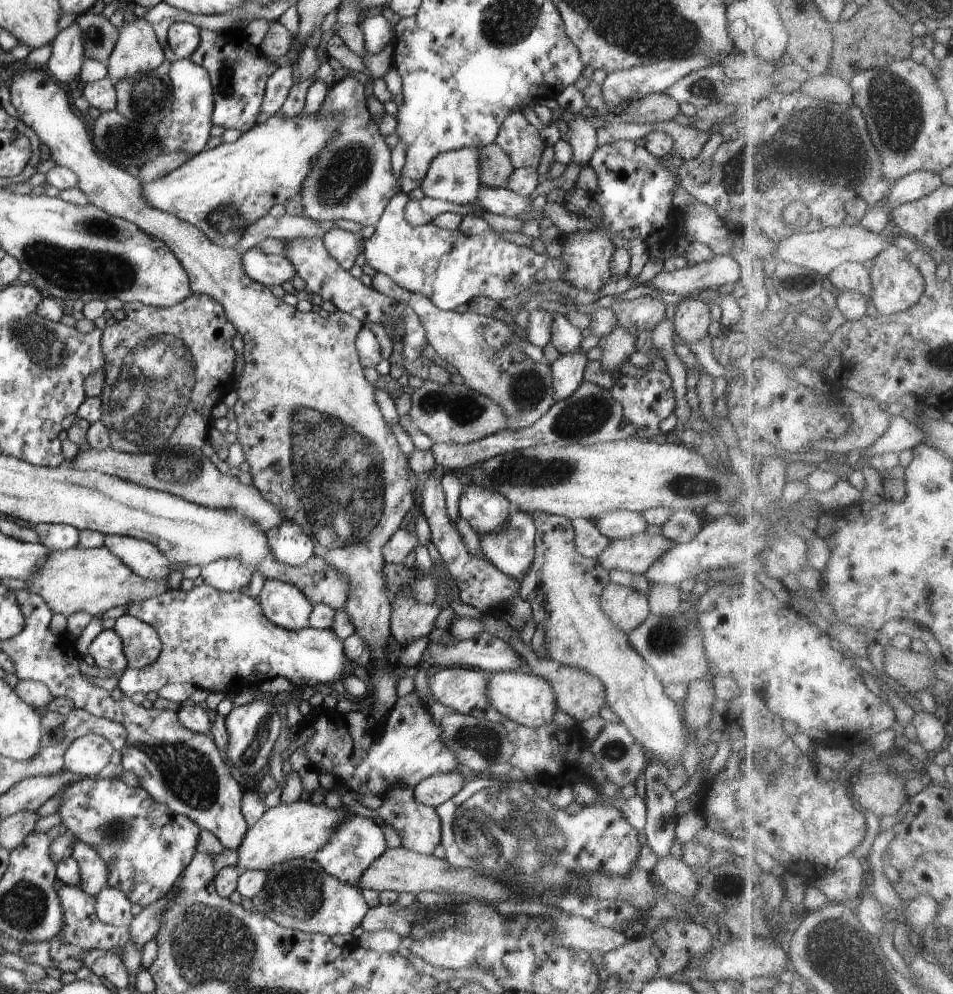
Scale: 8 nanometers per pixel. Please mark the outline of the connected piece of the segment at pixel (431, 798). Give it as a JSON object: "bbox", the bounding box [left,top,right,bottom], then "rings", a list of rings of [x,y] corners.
{"bbox":[413,769,469,808],"rings":[[[462,769],[436,773],[418,781],[416,786],[413,786],[413,793],[418,802],[436,808],[462,790],[462,786],[469,778],[467,771]]]}

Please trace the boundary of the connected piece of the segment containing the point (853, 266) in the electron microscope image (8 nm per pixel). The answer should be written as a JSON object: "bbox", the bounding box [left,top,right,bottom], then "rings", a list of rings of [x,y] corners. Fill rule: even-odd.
{"bbox":[827,262,873,300],"rings":[[[847,262],[837,266],[829,276],[827,282],[831,286],[843,291],[860,291],[867,294],[871,300],[873,293],[873,280],[871,270],[868,270],[863,263]]]}

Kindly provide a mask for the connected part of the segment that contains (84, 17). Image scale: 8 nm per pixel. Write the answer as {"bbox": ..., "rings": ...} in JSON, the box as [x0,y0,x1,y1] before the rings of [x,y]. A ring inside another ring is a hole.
{"bbox":[75,10,118,62],"rings":[[[91,10],[78,15],[75,21],[83,30],[85,58],[108,62],[118,38],[117,27],[102,13],[95,15]]]}

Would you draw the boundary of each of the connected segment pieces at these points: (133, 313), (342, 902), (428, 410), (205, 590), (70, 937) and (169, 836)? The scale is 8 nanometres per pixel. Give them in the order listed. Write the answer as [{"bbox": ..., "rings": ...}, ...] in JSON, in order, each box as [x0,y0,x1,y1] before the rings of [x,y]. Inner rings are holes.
[{"bbox":[100,293,237,453],"rings":[[[192,293],[188,298],[171,307],[158,308],[142,303],[124,303],[122,310],[126,313],[126,317],[106,327],[101,338],[101,345],[105,354],[103,371],[106,377],[106,386],[100,396],[103,408],[100,421],[108,427],[111,447],[127,453],[138,453],[141,450],[149,451],[176,445],[184,448],[202,448],[206,444],[208,427],[211,425],[212,408],[235,388],[234,359],[237,354],[232,347],[232,338],[237,332],[234,325],[227,319],[219,302],[198,293]]]},{"bbox":[264,857,369,938],"rings":[[[305,857],[294,859],[271,866],[267,871],[264,892],[268,892],[264,914],[272,919],[272,892],[274,892],[274,922],[287,929],[302,931],[303,933],[322,933],[332,938],[335,935],[351,933],[361,924],[361,918],[369,909],[368,904],[360,888],[340,882],[337,878],[330,876],[315,860]]]},{"bbox":[408,381,507,445],"rings":[[[426,381],[422,387],[415,389],[411,399],[412,406],[408,416],[414,426],[429,436],[434,443],[465,445],[506,428],[507,418],[502,409],[487,396],[474,392],[464,384]]]},{"bbox":[118,583,352,698],"rings":[[[203,583],[193,586],[191,590],[181,587],[168,589],[161,595],[130,603],[124,615],[136,617],[150,624],[161,640],[161,653],[154,664],[133,669],[128,667],[118,679],[118,690],[130,698],[136,692],[158,692],[165,684],[184,683],[204,688],[208,692],[239,693],[245,688],[252,688],[254,683],[270,680],[274,677],[284,677],[291,680],[296,688],[331,684],[339,687],[342,680],[348,676],[344,668],[352,663],[345,655],[343,641],[330,629],[315,629],[298,627],[285,629],[267,620],[263,610],[253,599],[240,591],[225,593]]]},{"bbox":[18,885,142,975],"rings":[[[63,885],[57,890],[57,897],[63,910],[63,925],[53,939],[34,942],[19,942],[18,954],[29,964],[40,964],[44,968],[58,968],[62,973],[74,974],[83,966],[83,955],[94,949],[105,951],[120,950],[121,961],[129,974],[137,975],[142,970],[141,949],[130,934],[130,926],[109,925],[103,923],[95,911],[95,898],[86,894],[80,887]]]},{"bbox":[58,777,201,907],"rings":[[[86,777],[85,779],[76,781],[70,786],[64,787],[58,793],[64,794],[64,802],[60,804],[60,809],[58,810],[61,816],[61,823],[64,823],[67,826],[67,830],[77,837],[77,840],[85,842],[99,852],[99,855],[106,861],[109,868],[107,885],[121,890],[130,899],[132,904],[140,904],[140,906],[145,907],[150,903],[157,901],[159,898],[162,898],[162,896],[166,894],[166,891],[170,890],[172,885],[178,882],[185,868],[192,862],[192,859],[196,854],[196,846],[198,845],[201,828],[187,816],[172,814],[168,806],[164,803],[155,801],[154,798],[146,792],[146,789],[141,786],[128,787],[121,779],[98,779],[97,781],[94,781],[92,778]]]}]

